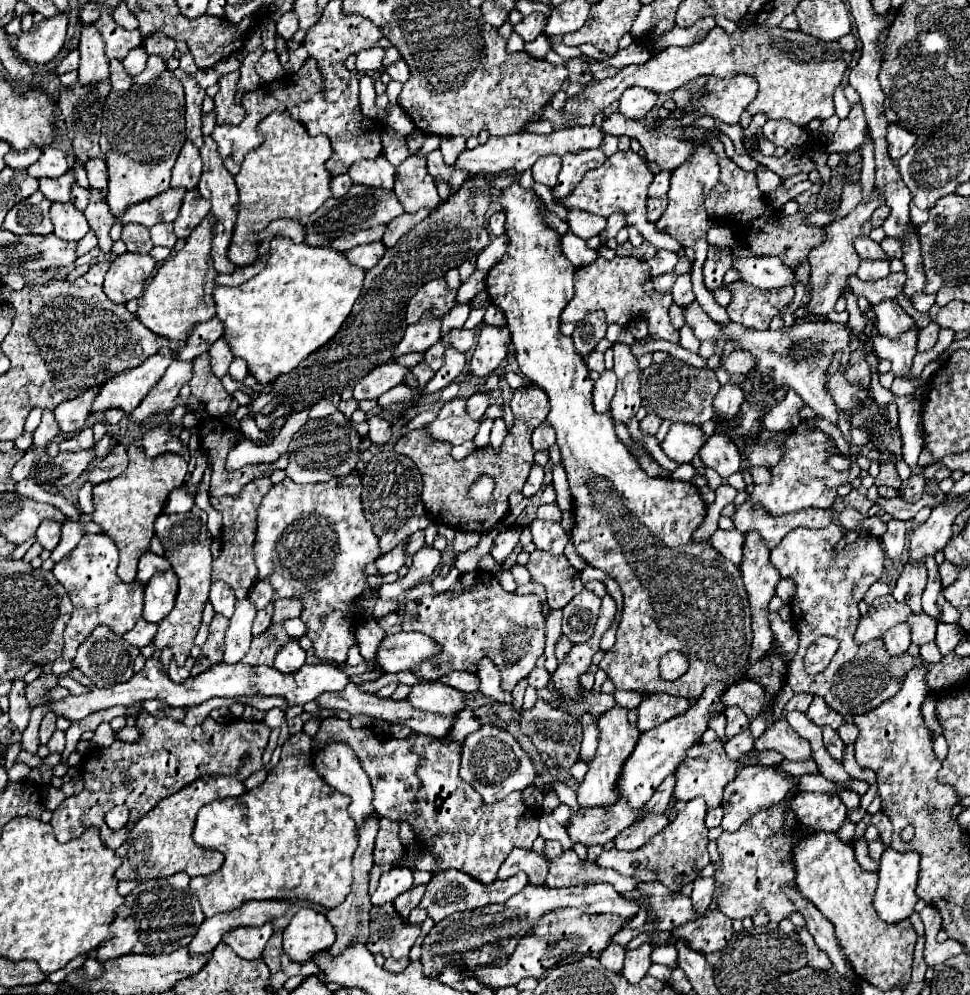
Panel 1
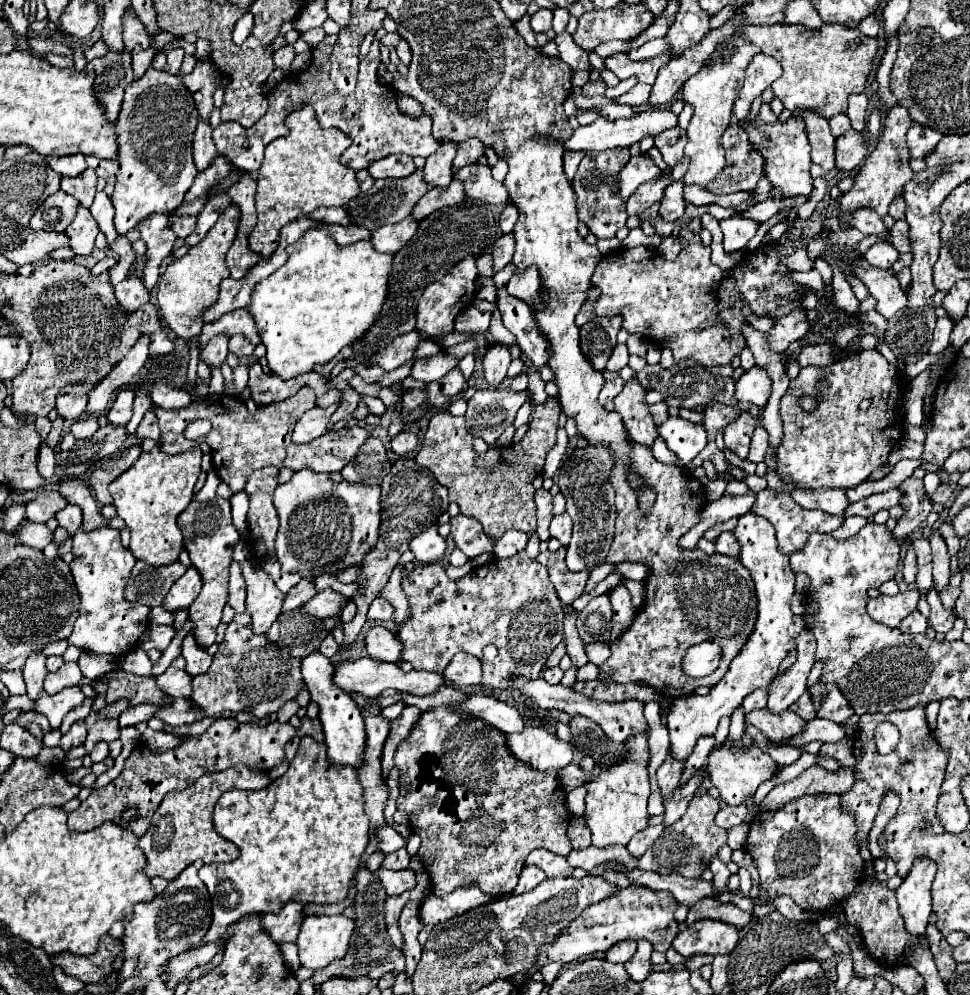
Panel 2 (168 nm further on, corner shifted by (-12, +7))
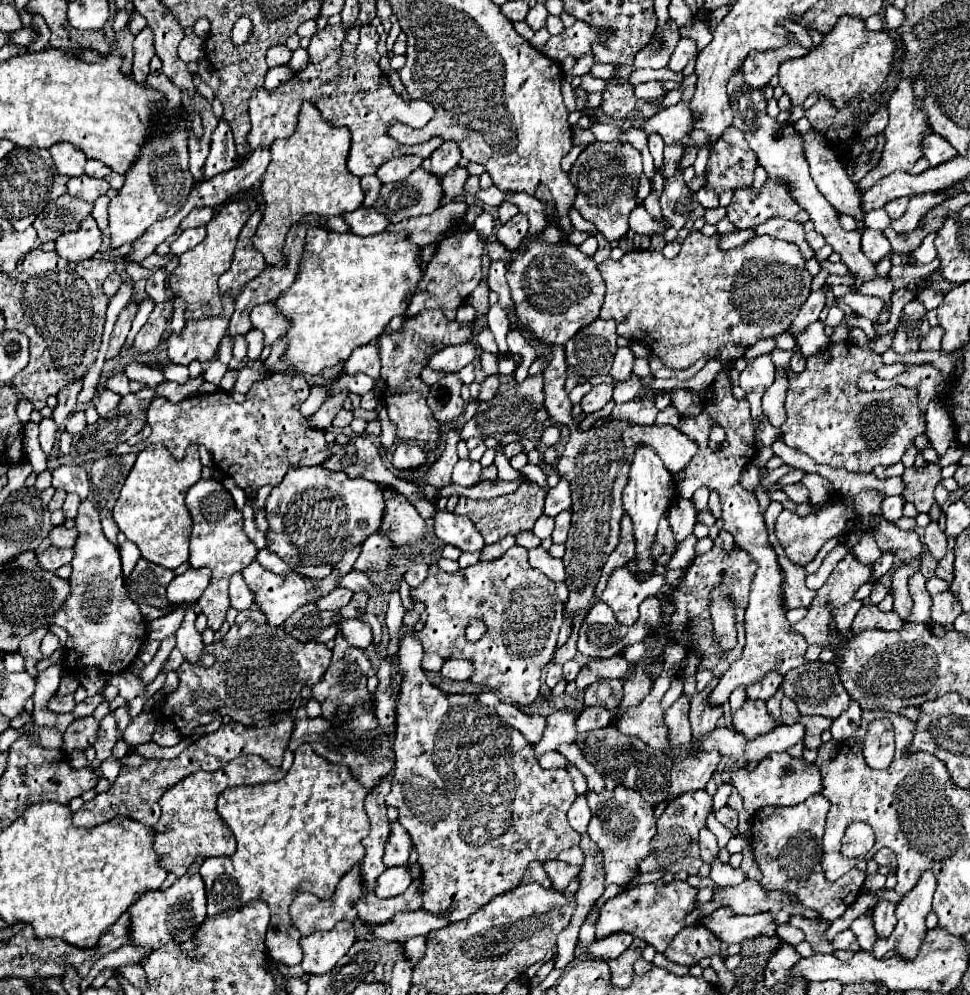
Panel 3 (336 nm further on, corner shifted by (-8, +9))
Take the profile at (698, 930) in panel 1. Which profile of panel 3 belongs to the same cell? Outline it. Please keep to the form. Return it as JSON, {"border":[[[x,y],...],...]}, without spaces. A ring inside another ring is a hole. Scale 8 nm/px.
{"border":[[[690,925],[684,927],[674,939],[672,945],[664,951],[664,955],[678,963],[678,965],[696,965],[704,957],[720,955],[720,945],[722,941],[704,929],[704,925]]]}

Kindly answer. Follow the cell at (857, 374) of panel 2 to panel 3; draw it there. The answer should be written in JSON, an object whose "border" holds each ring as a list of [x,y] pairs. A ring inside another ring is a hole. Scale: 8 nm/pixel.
{"border":[[[852,341],[832,343],[824,351],[808,357],[806,369],[802,373],[788,371],[788,391],[786,391],[786,423],[782,425],[784,443],[796,451],[806,453],[816,463],[830,465],[834,469],[846,469],[852,473],[870,473],[876,465],[894,465],[906,451],[906,445],[926,431],[926,421],[920,417],[920,407],[916,403],[916,391],[896,385],[888,391],[868,393],[858,387],[858,377],[864,371],[876,371],[882,367],[882,357],[870,349],[862,349]]]}

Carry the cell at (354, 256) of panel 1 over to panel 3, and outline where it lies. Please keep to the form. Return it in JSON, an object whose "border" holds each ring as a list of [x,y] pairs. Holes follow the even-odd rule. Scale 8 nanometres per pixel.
{"border":[[[450,201],[442,207],[438,207],[430,215],[420,215],[420,217],[408,219],[408,227],[402,231],[406,231],[408,241],[422,247],[422,245],[436,241],[438,237],[442,239],[444,233],[448,233],[448,229],[454,227],[454,217],[462,217],[464,211],[466,211],[466,203]]]}

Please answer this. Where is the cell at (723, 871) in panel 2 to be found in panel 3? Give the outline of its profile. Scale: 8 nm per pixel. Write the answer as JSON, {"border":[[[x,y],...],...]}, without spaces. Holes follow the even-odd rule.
{"border":[[[704,827],[700,831],[700,857],[706,863],[712,863],[718,857],[718,845],[716,845],[716,837]]]}

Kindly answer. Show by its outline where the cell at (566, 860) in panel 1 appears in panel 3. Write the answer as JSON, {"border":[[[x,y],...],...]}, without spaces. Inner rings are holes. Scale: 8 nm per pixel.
{"border":[[[746,879],[736,887],[714,887],[712,891],[712,903],[726,903],[734,913],[740,915],[752,915],[768,909],[778,911],[780,907],[790,913],[790,903],[786,895],[782,895],[780,891],[766,893],[766,889],[762,889],[754,879]]]}

